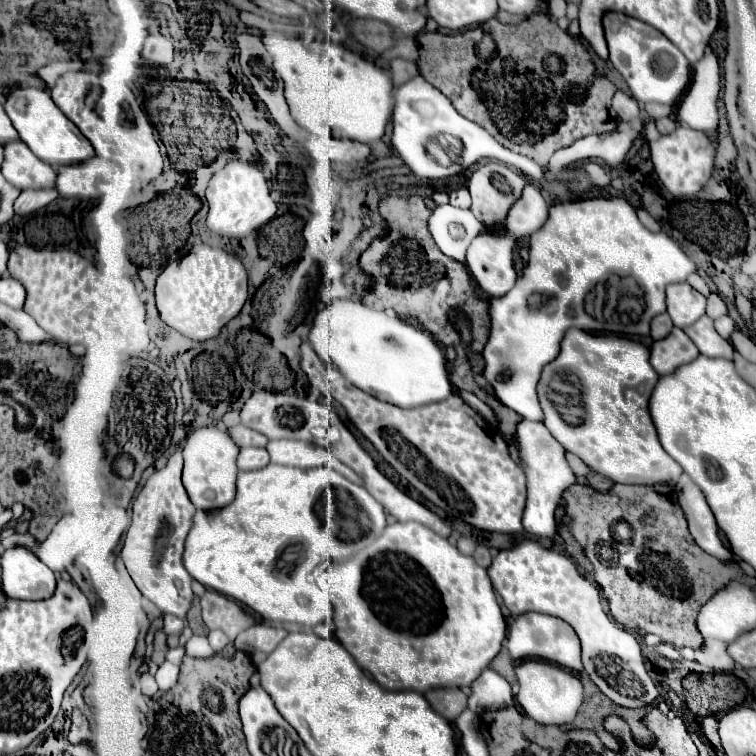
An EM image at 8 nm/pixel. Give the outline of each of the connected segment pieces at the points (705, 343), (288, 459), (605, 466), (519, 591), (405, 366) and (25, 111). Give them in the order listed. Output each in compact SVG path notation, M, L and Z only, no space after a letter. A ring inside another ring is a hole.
M703 315L691 327L683 327L683 331L691 337L691 341L697 345L697 349L705 357L731 359L733 353L735 353L733 351L733 345L727 339L723 339L721 335L717 335L717 331L713 327L713 321L707 315Z
M293 439L269 441L267 451L269 451L271 463L277 463L277 465L289 465L299 469L325 465L325 451L307 441L293 441Z
M569 329L561 341L561 353L545 365L537 385L539 401L545 413L543 423L551 435L571 453L581 457L593 471L609 477L615 483L627 485L675 485L683 473L681 465L661 447L655 425L649 415L649 397L659 375L647 359L649 349L637 341L613 335L591 335L581 329ZM567 369L575 373L585 391L585 421L577 427L553 415L553 405L545 397L551 371Z
M525 539L511 549L499 551L489 567L489 577L513 617L537 611L559 617L575 629L581 641L581 659L587 675L613 703L621 707L645 707L659 697L657 687L645 671L637 639L607 617L599 589L577 571L567 555Z
M333 301L315 315L313 327L309 331L309 341L313 349L335 369L339 369L349 383L391 405L413 409L413 407L443 401L453 393L453 385L449 383L449 373L445 375L443 351L437 347L431 335L403 323L395 315L395 311L375 311L355 301Z
M37 87L13 89L7 95L3 107L13 127L17 129L21 141L25 141L29 149L51 167L57 169L67 163L81 163L83 159L91 159L95 155L89 139L55 107L47 89L37 89Z

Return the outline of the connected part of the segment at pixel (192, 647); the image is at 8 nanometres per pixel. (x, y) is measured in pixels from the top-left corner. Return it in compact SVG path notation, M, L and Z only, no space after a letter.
M193 635L185 643L185 649L187 649L187 655L191 655L191 657L211 657L211 655L215 655L215 651L211 651L211 647L207 643L207 637L203 637L203 635Z

